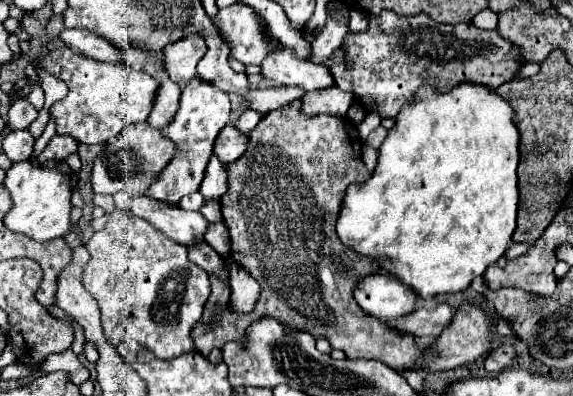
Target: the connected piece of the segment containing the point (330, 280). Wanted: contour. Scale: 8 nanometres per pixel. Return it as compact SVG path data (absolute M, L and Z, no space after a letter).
M295 99L289 105L267 113L249 133L249 147L243 157L227 165L229 189L221 197L221 213L223 223L231 233L231 257L257 279L263 291L255 311L249 315L237 315L227 309L221 313L219 325L215 327L207 327L199 321L191 333L195 349L207 357L215 347L241 341L249 323L263 317L273 317L285 327L307 331L313 337L325 337L333 349L345 351L349 359L377 359L385 365L391 365L395 371L423 369L427 361L435 361L435 351L419 345L415 335L401 333L387 323L367 315L353 297L357 281L381 271L381 263L345 247L335 233L347 187L351 183L365 183L371 177L365 169L365 163L361 161L361 141L357 127L349 119L331 115L299 115L299 105L301 101Z

